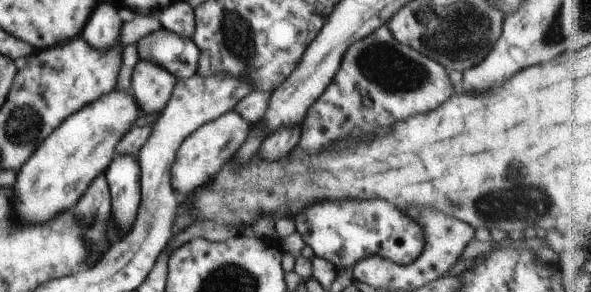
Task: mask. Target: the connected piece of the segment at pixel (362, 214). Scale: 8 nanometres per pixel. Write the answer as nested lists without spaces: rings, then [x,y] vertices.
[[[372,198],[372,200],[322,200],[306,206],[294,218],[298,232],[302,234],[305,244],[312,248],[314,254],[333,262],[337,270],[354,266],[362,257],[378,253],[399,265],[413,261],[423,249],[422,227],[402,216],[390,202]]]

